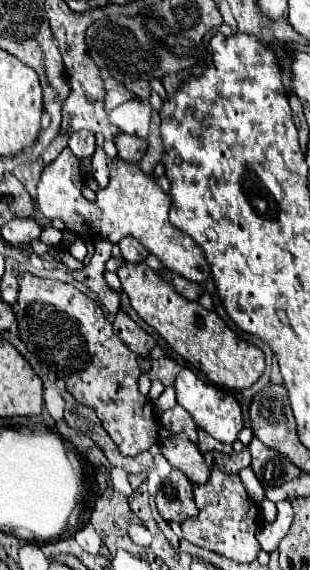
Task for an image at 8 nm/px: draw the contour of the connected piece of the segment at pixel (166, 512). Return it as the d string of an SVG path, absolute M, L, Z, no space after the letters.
M172 469L170 475L160 483L156 495L156 507L164 521L184 523L198 515L198 507L192 497L192 483L182 475L182 471Z

